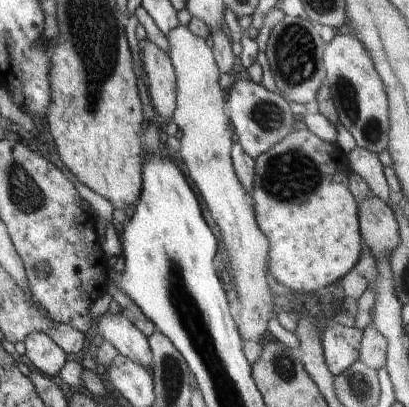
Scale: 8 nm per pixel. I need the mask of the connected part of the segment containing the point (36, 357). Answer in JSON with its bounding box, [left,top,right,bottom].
[24,332,68,376]

